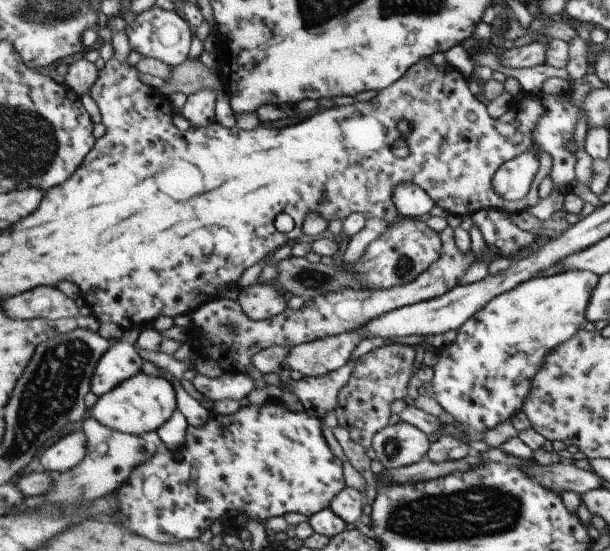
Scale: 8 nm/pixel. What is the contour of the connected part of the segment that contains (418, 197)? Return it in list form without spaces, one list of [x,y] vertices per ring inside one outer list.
[[[400,183],[397,189],[394,189],[394,203],[398,207],[399,215],[404,218],[424,217],[430,215],[434,209],[434,200],[422,187],[416,183]]]

